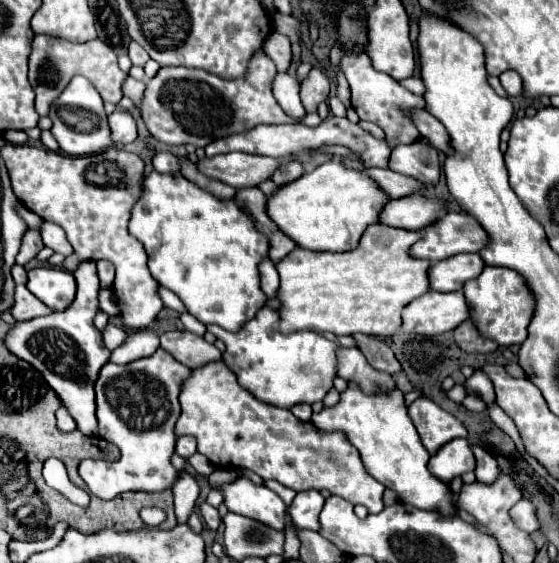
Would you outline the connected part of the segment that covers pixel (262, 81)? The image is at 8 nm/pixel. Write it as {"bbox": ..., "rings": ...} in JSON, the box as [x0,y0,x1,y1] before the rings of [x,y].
{"bbox":[140,52,298,146],"rings":[[[258,52],[250,64],[244,80],[222,80],[198,68],[160,68],[160,72],[146,84],[140,102],[142,120],[150,134],[164,144],[192,144],[208,146],[210,142],[252,130],[258,124],[292,124],[298,122],[288,116],[272,96],[270,84],[276,76],[276,64]]]}

